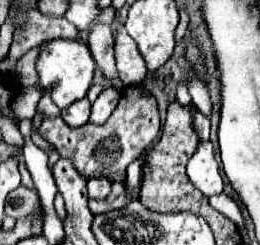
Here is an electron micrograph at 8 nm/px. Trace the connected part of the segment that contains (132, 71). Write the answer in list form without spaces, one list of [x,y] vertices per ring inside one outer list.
[[[123,25],[115,33],[115,63],[125,87],[141,83],[145,79],[145,73],[147,73],[145,61],[139,55],[135,41],[127,35]]]

